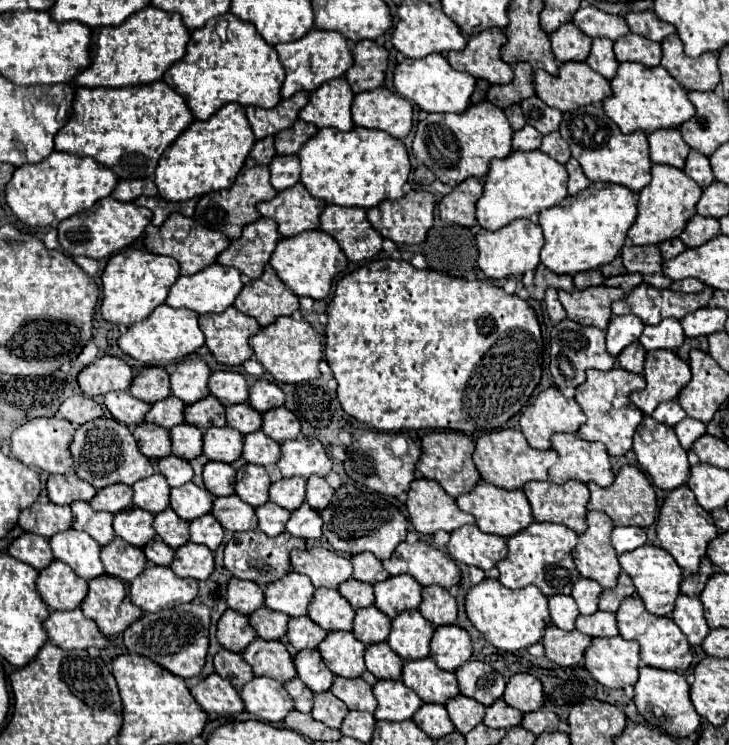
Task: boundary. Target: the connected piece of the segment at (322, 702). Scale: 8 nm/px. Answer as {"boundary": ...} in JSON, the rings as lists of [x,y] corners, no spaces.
{"boundary":[[[322,692],[322,694],[314,694],[314,708],[310,714],[314,720],[324,722],[330,728],[340,728],[342,720],[348,714],[348,708],[332,692]]]}

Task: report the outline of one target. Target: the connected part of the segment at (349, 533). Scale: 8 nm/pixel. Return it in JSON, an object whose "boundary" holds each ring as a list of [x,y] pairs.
{"boundary":[[[340,486],[334,494],[334,502],[322,510],[322,520],[326,540],[346,558],[368,550],[376,558],[386,560],[392,556],[396,546],[404,542],[408,532],[408,520],[394,504],[390,504],[382,494],[356,486]]]}

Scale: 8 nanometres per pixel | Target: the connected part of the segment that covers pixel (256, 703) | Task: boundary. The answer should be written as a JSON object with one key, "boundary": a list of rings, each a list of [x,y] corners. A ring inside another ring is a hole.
{"boundary":[[[252,678],[240,690],[244,706],[262,722],[282,722],[294,708],[292,696],[282,682],[272,678]]]}

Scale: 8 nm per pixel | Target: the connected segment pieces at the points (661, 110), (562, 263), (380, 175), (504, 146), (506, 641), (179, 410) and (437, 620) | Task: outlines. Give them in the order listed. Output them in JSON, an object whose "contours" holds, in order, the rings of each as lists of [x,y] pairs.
{"contours":[[[[622,62],[610,84],[612,96],[602,102],[604,112],[618,124],[624,134],[632,134],[636,130],[646,134],[652,134],[654,130],[672,130],[696,114],[694,104],[688,100],[688,90],[682,90],[682,84],[662,66],[648,68],[638,62]]],[[[610,182],[590,184],[590,188],[578,192],[576,196],[568,196],[562,204],[558,204],[558,208],[540,212],[540,226],[544,230],[544,240],[546,240],[542,254],[540,254],[542,264],[556,274],[570,274],[570,276],[610,264],[620,254],[620,248],[624,246],[628,238],[628,230],[634,224],[636,216],[638,216],[636,196],[630,188],[620,186],[620,184],[610,184]]],[[[322,128],[302,146],[298,158],[302,164],[300,182],[314,198],[324,200],[326,204],[360,206],[366,210],[384,200],[400,200],[412,168],[402,140],[368,128],[354,128],[350,132]]],[[[482,102],[470,106],[470,112],[466,112],[466,116],[428,114],[428,118],[418,122],[412,152],[424,166],[428,166],[434,172],[434,176],[440,182],[454,188],[470,176],[486,176],[492,158],[510,156],[512,134],[514,130],[510,128],[504,112],[490,102]]],[[[484,580],[468,590],[466,614],[470,622],[482,632],[482,636],[504,652],[524,650],[542,640],[544,628],[550,624],[548,598],[536,586],[526,586],[522,590],[508,590],[498,580]]],[[[168,396],[166,400],[156,402],[152,406],[152,410],[146,414],[146,422],[154,422],[154,424],[170,430],[184,422],[184,408],[186,408],[186,404],[180,398]]],[[[440,586],[424,588],[424,600],[418,610],[434,626],[448,626],[454,624],[458,618],[456,598]]]]}

